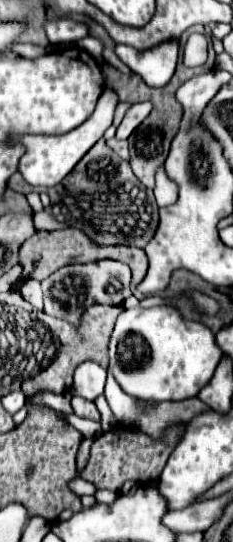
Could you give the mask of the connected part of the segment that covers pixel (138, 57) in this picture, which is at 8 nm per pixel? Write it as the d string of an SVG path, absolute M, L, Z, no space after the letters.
M169 40L169 44L149 48L149 52L137 52L135 48L129 48L125 44L115 46L117 56L133 72L137 72L147 86L153 88L161 88L171 80L177 64L177 50L179 50L177 40Z

